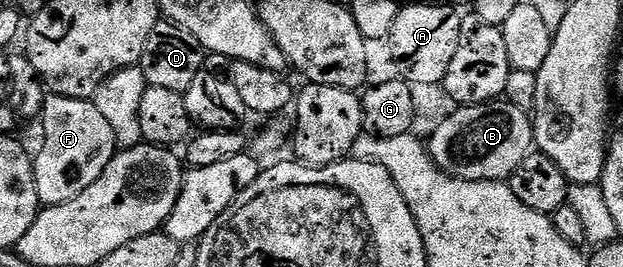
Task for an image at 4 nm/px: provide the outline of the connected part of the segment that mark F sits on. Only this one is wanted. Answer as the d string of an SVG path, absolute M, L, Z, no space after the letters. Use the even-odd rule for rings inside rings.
M53 93L47 94L40 124L42 123L42 148L33 156L36 193L39 204L55 207L72 197L80 197L88 185L100 181L100 173L118 154L120 148L112 125L104 113L90 99L73 99Z

